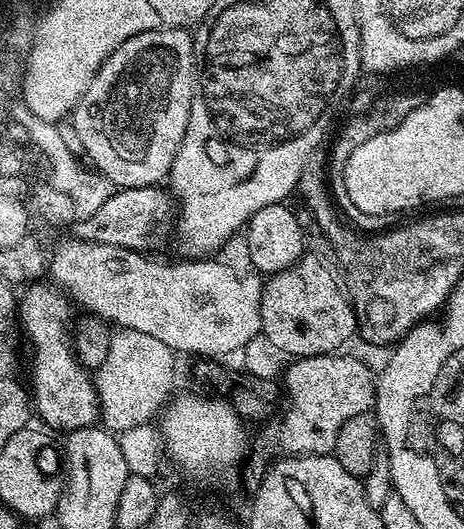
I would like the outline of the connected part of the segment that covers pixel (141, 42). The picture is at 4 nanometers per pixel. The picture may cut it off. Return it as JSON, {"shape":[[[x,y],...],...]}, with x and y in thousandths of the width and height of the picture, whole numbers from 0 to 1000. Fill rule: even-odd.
{"shape":[[[394,55],[323,57],[272,74],[226,112],[194,151],[164,204],[155,208],[151,233],[159,248],[168,248],[179,295],[196,306],[207,325],[237,338],[244,352],[261,357],[343,352],[345,340],[369,323],[371,310],[381,310],[392,255],[401,255],[401,233],[409,225],[418,151],[414,81],[416,72]],[[194,180],[228,183],[228,210],[237,210],[237,240],[233,229],[198,229]]]}

